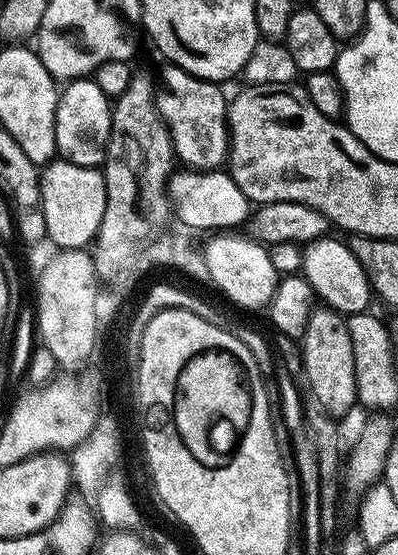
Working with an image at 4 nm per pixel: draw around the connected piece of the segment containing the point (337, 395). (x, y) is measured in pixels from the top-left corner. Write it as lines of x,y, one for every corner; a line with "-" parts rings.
326,305
316,306
315,314
301,340
303,355
303,371
306,375
306,386
311,386
310,398
320,403
326,403
331,408
332,416
347,415
357,403
357,373
353,365
353,341
349,341
347,320
339,312

